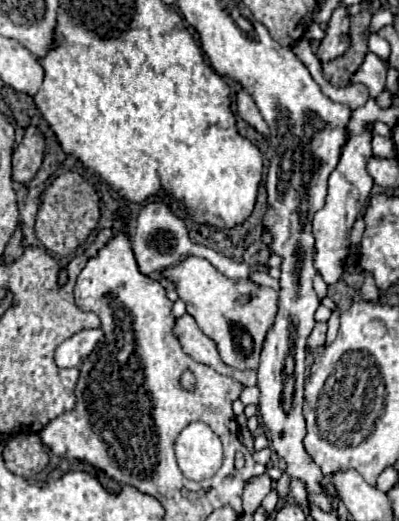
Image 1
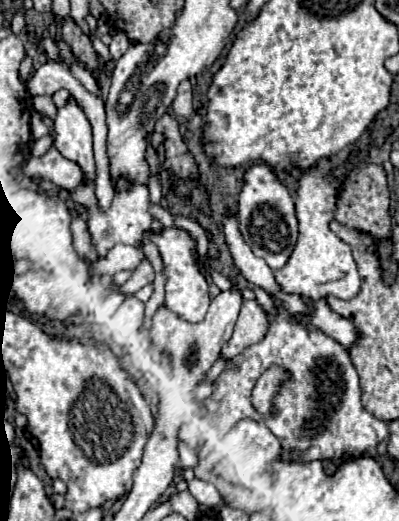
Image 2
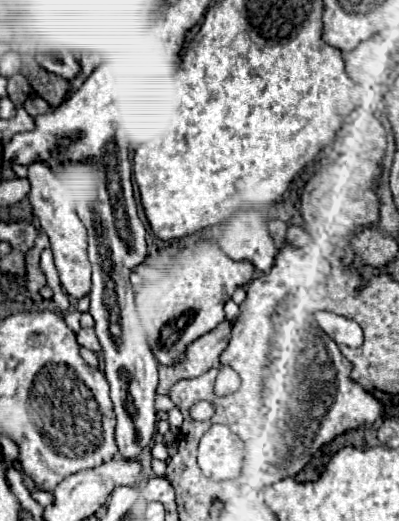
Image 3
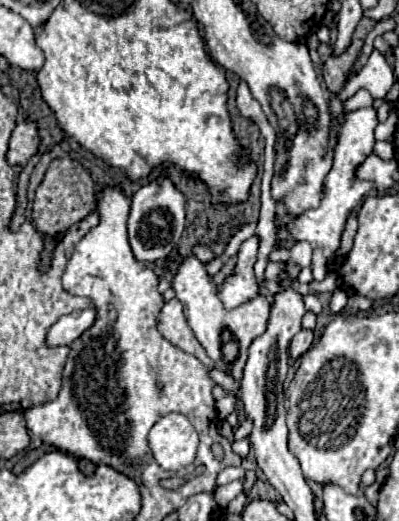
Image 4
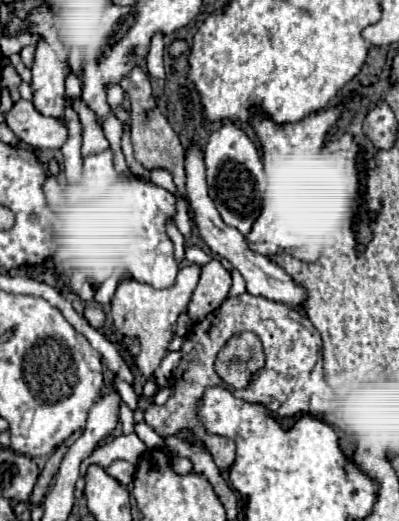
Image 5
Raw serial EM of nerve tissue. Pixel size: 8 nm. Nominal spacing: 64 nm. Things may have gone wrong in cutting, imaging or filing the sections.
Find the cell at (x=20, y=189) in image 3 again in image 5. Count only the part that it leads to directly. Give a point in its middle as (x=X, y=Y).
(x=38, y=132)

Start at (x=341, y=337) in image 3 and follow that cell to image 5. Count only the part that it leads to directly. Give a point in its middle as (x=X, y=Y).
(x=264, y=278)

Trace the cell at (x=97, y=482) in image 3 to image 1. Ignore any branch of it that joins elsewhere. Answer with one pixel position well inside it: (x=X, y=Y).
(x=366, y=505)

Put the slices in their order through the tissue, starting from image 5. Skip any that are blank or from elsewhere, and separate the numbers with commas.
5, 2, 4, 1, 3

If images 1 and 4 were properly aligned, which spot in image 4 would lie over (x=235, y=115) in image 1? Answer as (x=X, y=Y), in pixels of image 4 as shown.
(x=237, y=111)

